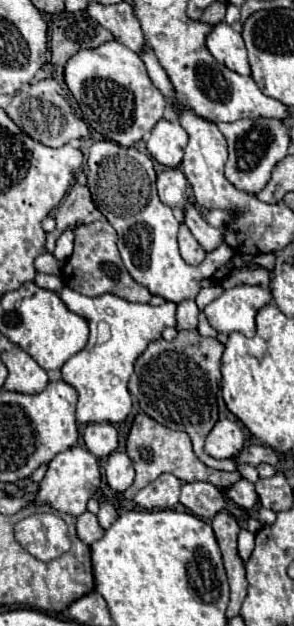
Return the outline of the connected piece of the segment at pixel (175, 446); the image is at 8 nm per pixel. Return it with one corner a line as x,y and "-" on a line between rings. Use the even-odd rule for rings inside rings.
138,414
134,418
134,424
130,428
130,436
128,436
126,450
128,450
128,454
130,454
132,462
134,462
134,468
136,468
134,484
124,492
124,498
126,500
132,500
136,496
136,492
140,492
146,484
150,484
152,480
156,480
164,472
174,474
182,482
198,482
198,480
204,480
204,482
214,484
218,490
228,490
234,482
240,480
240,474
238,472
224,472
224,470
214,470
214,468
204,466
196,458
196,454
192,450
192,442
188,440
188,434
186,432
176,432
176,430
164,428
162,424
158,424
156,420
152,420
146,414

